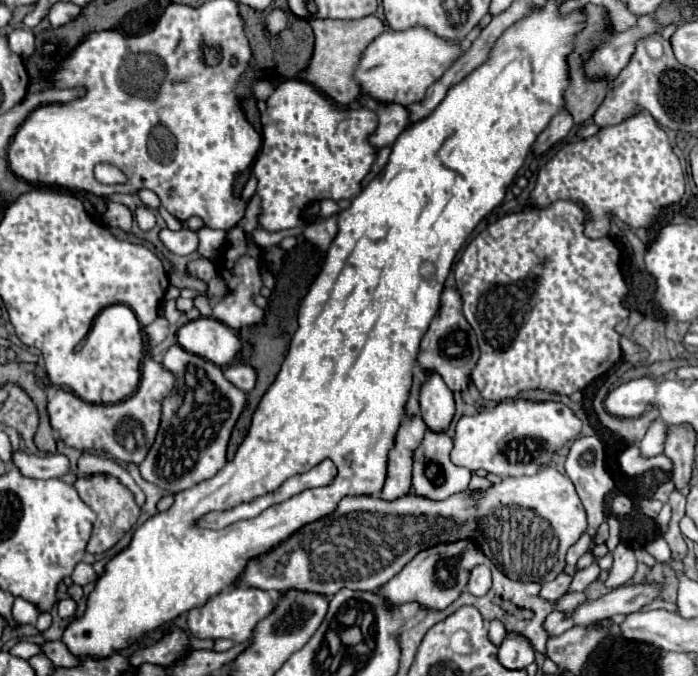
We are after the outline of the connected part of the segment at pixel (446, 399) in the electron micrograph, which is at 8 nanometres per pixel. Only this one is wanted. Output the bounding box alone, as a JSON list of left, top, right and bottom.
[420,370,454,432]

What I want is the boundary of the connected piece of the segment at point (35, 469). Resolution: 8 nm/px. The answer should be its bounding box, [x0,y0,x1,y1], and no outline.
[14,452,70,478]

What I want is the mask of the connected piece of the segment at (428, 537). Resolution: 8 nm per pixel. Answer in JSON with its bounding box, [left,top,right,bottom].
[234,466,586,598]

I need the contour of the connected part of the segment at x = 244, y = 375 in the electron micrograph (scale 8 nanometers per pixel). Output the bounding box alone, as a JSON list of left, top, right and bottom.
[224,362,256,394]

